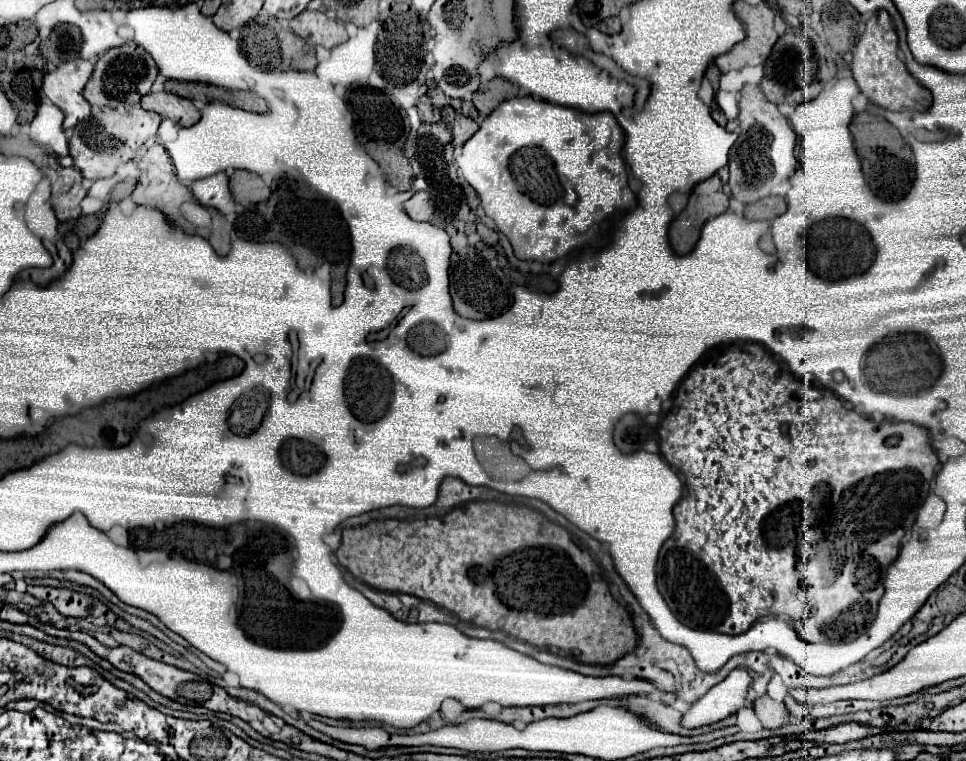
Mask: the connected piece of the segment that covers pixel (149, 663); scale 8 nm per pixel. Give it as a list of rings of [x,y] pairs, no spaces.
[[[39,623],[39,629],[45,631],[47,635],[53,635],[53,637],[63,637],[63,639],[73,639],[73,641],[85,643],[85,645],[87,645],[93,653],[97,653],[101,659],[107,659],[115,669],[125,671],[125,673],[133,673],[133,675],[141,677],[141,679],[143,679],[153,691],[157,691],[159,695],[169,697],[169,699],[175,699],[175,701],[181,701],[181,703],[187,703],[187,699],[183,699],[183,697],[179,695],[179,687],[181,687],[183,683],[187,683],[187,681],[199,679],[199,675],[193,675],[193,673],[189,673],[189,671],[181,671],[181,669],[177,669],[177,667],[165,665],[165,663],[155,661],[155,659],[149,659],[149,657],[145,657],[145,655],[141,655],[141,653],[137,653],[137,651],[133,651],[133,649],[129,649],[129,647],[113,647],[113,649],[109,649],[109,647],[101,645],[97,639],[93,639],[89,633],[83,633],[83,631],[57,629],[57,627],[53,627],[53,625],[43,625],[43,623]]]

